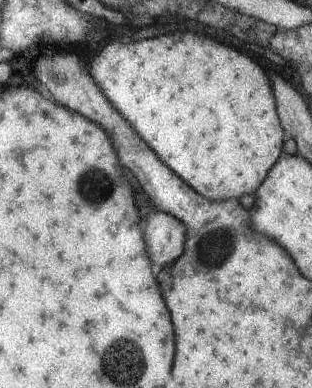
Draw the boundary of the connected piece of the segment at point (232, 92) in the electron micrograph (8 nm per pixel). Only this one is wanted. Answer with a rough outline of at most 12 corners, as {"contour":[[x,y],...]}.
{"contour":[[190,31],[106,45],[100,93],[187,185],[284,154],[263,61]]}

